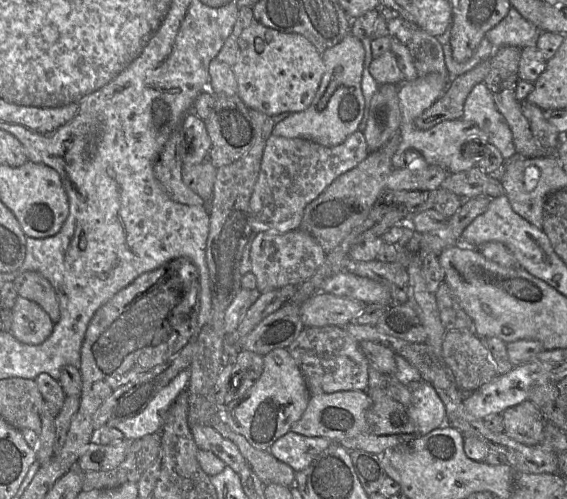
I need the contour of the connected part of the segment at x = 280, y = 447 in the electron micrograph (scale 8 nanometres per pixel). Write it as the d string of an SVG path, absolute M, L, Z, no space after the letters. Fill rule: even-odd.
M290 431L280 437L269 452L298 472L306 469L332 443L325 437L307 437Z

